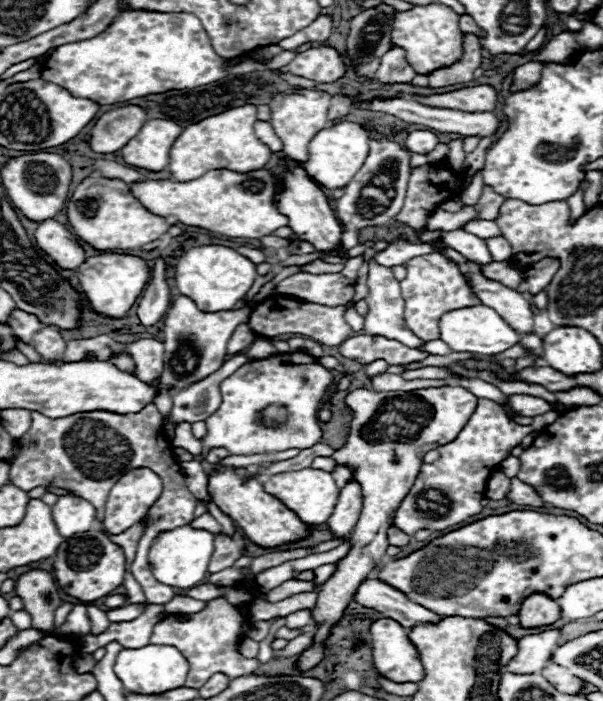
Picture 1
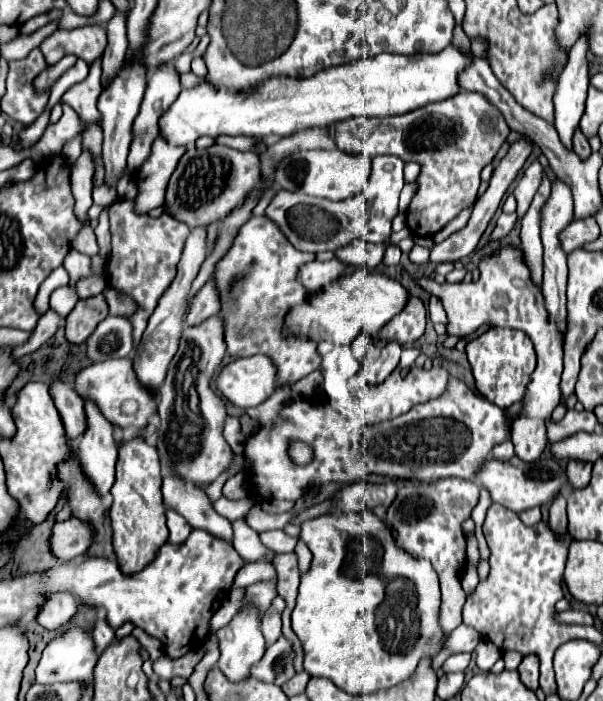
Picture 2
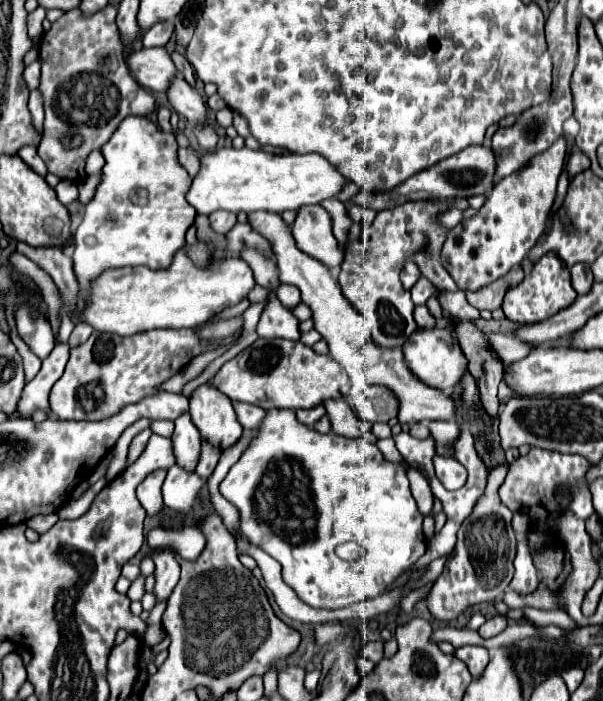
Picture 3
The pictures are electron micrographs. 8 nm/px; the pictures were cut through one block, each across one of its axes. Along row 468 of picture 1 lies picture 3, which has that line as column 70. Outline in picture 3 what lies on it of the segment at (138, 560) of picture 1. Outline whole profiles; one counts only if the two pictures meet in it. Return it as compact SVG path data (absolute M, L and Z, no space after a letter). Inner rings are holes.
M106 6L92 16L84 16L80 8L68 10L46 32L40 46L40 92L44 94L46 118L38 154L48 166L48 172L60 180L72 180L76 184L84 182L88 154L102 148L126 116L150 116L156 110L154 96L132 80L122 50L124 46L116 26L114 6ZM66 132L80 134L84 138L82 146L64 150L60 136Z

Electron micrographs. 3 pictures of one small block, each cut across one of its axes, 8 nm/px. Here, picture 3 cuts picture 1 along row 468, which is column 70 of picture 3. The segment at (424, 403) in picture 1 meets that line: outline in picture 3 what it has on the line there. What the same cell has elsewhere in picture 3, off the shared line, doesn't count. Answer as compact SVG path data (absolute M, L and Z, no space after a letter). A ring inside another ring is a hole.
M148 330L134 336L116 336L92 332L90 338L70 350L70 360L62 378L50 392L50 410L60 420L104 420L120 412L124 406L156 394L158 386L178 374L194 356L202 352L202 344L194 330Z

